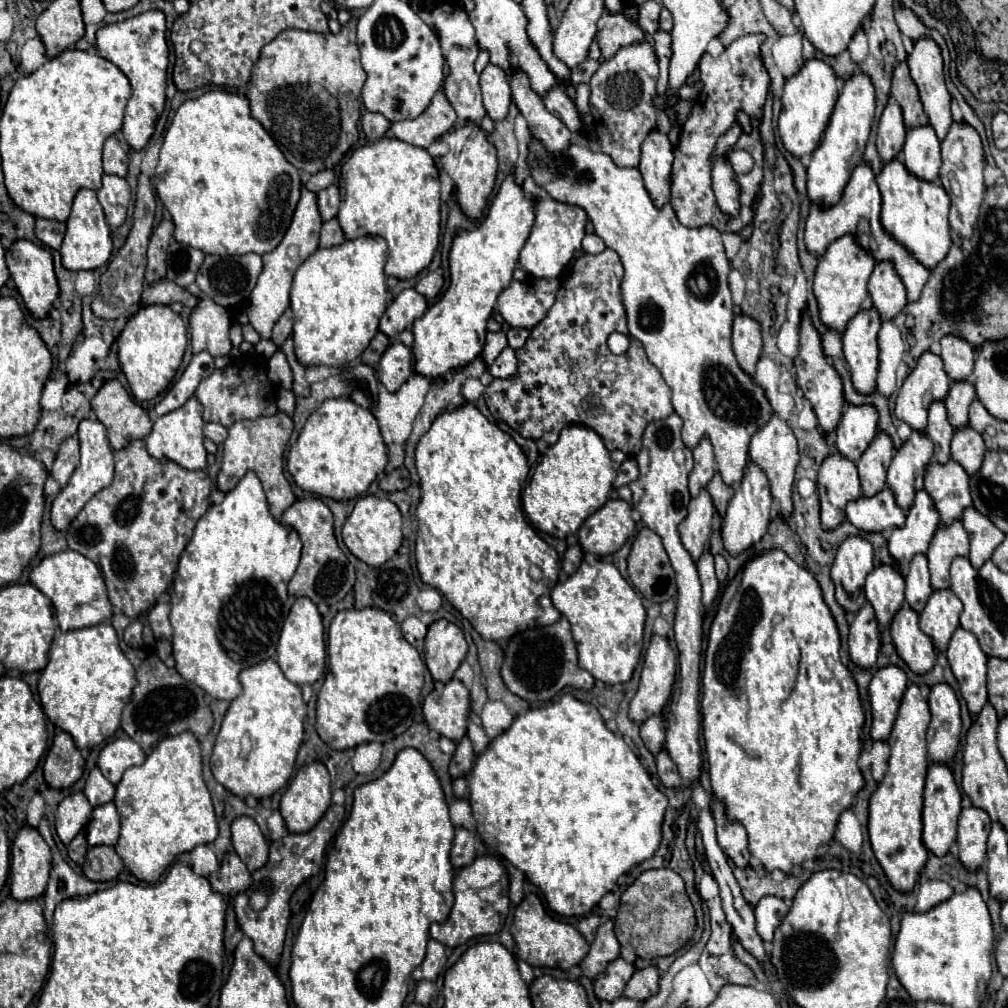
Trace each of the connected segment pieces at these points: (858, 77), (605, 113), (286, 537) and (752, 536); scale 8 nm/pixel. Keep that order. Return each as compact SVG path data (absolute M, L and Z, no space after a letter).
M856 72L848 80L844 80L830 122L822 134L818 148L812 152L812 160L808 164L808 196L812 202L818 202L822 206L832 206L840 200L840 194L850 178L850 172L864 158L864 148L870 136L872 118L874 118L872 80L868 80L864 72Z
M648 42L620 48L614 58L602 62L590 80L590 110L600 146L602 152L606 152L618 166L636 166L640 162L640 146L656 126L656 108L652 106L656 80L658 64Z
M248 472L238 486L226 494L222 504L208 508L208 512L198 520L194 536L180 556L170 596L172 654L176 660L176 672L180 672L184 680L200 686L216 700L232 702L242 692L238 680L240 670L276 656L282 620L290 610L286 586L298 568L300 548L298 534L274 520L268 512L262 484L254 472Z
M750 462L742 482L738 484L738 488L728 504L726 516L722 520L722 540L724 540L724 548L730 556L738 556L762 540L762 536L766 534L768 524L770 524L770 506L772 506L772 496L770 496L770 488L768 488L768 478L756 464Z

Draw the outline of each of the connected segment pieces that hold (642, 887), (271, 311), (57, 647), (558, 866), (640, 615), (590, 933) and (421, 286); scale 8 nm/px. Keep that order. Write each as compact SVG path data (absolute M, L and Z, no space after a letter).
M670 868L646 870L620 898L616 914L616 938L622 948L632 948L640 958L652 960L658 956L674 954L694 934L694 908L686 896L684 880Z
M302 188L302 198L296 206L292 224L284 236L284 240L268 254L264 254L264 268L258 276L258 284L252 290L246 310L248 310L248 318L250 324L256 328L256 332L262 338L270 338L272 326L276 324L276 320L282 316L282 312L290 306L290 286L292 286L292 276L296 272L296 268L308 258L312 256L312 252L316 252L318 248L318 236L320 236L320 228L322 228L322 220L318 214L318 206L316 206L316 194L308 192Z
M96 624L54 638L48 664L38 680L38 696L48 720L68 732L84 750L96 748L120 728L120 716L134 686L134 668L118 646L116 630L112 624Z
M562 694L562 698L556 702L550 702L542 708L532 708L526 714L516 716L512 726L506 732L502 732L500 736L496 736L490 742L490 746L482 754L476 756L476 762L474 762L470 776L468 776L468 790L470 790L472 814L476 818L476 832L480 834L482 842L486 846L490 846L492 850L496 850L496 854L500 858L508 860L518 870L522 870L526 874L526 878L542 890L542 894L548 902L548 908L560 916L584 916L584 914L588 914L598 904L598 900L606 892L612 890L618 876L626 874L634 864L640 864L642 860L652 858L652 854L660 846L660 838L662 838L660 828L662 828L662 818L664 818L664 810L668 804L666 796L652 784L648 772L642 768L638 756L630 750L630 746L618 734L610 732L604 726L602 716L598 714L598 710L592 704L580 702L572 694Z
M582 562L580 568L552 590L554 606L568 618L578 648L578 664L604 684L620 684L632 678L644 644L646 610L642 598L610 562Z
M590 914L590 916L584 916L580 922L578 922L578 932L584 936L584 940L592 942L594 940L594 934L596 934L596 928L602 924L600 916L596 914Z
M428 272L426 276L422 276L422 278L418 280L416 290L418 290L422 296L426 296L428 300L434 300L434 298L440 294L442 286L444 286L444 278L442 278L438 272Z

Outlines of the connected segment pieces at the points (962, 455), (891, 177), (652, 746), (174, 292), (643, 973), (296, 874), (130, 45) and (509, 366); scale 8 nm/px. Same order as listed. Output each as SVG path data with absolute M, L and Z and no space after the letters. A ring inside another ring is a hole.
M970 426L958 428L952 436L952 458L972 476L978 472L982 458L984 458L986 446L984 440L980 436L980 432L976 432Z
M890 160L882 166L876 176L880 194L882 194L882 226L890 232L916 260L920 260L928 270L932 270L950 248L950 224L948 208L950 196L944 192L940 182L926 182L908 172L908 168L898 160Z
M652 716L640 726L640 736L646 744L646 748L656 756L660 748L664 748L664 738L666 738L666 726L662 716Z
M160 280L156 284L148 284L142 292L142 306L146 304L172 304L172 302L180 302L188 308L196 306L198 298L194 298L188 290L172 284L170 280Z
M654 966L636 970L624 988L624 996L644 1002L658 992L658 980L660 980L660 972Z
M330 806L328 812L322 816L322 820L310 832L288 834L284 840L272 842L266 866L252 874L254 876L252 888L236 896L234 910L236 910L236 920L242 928L242 932L254 942L256 954L262 956L272 966L278 962L278 958L282 954L282 946L284 946L284 938L286 938L286 930L288 930L288 920L290 920L290 906L288 906L290 896L308 876L312 876L320 868L320 864L324 860L326 844L332 840L334 832L336 832L334 824L336 824L336 828L340 828L340 824L342 824L342 816L338 814L338 806ZM252 890L264 890L264 894L268 896L268 904L260 912L252 910L248 904Z
M150 10L140 16L128 18L124 22L116 22L104 26L96 32L96 48L98 54L112 64L116 64L132 86L132 96L126 106L122 136L126 144L138 152L142 150L150 136L154 134L154 124L164 110L166 102L166 68L168 68L168 46L166 46L166 24L164 14L160 10Z
M506 346L490 366L490 374L494 378L510 378L516 374L516 370L518 370L518 360L510 346Z

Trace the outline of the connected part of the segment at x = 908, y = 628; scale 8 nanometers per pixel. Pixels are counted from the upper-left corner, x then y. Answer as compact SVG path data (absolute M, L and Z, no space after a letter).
M904 604L896 612L890 626L890 634L898 654L910 666L910 670L914 670L916 674L924 674L932 670L936 660L934 642L928 634L920 630L918 614L908 604Z

